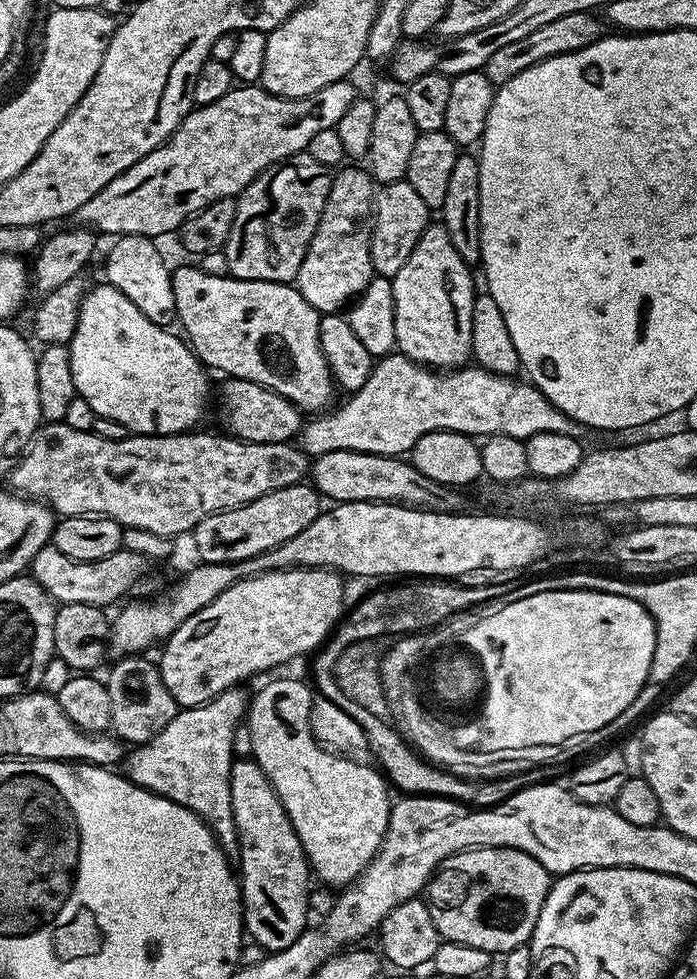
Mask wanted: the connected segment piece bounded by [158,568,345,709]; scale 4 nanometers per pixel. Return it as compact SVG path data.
M288 568L264 572L240 580L222 594L191 615L171 633L161 647L158 667L167 690L179 707L195 708L212 700L227 688L235 687L260 672L288 662L302 654L317 651L339 625L343 617L343 577L333 569Z

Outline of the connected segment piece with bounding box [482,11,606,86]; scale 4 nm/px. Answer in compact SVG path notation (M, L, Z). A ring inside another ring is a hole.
M593 11L566 14L563 18L558 18L555 22L549 22L547 26L541 26L539 30L533 30L529 35L510 42L504 48L497 50L482 70L486 74L486 78L490 78L492 85L499 86L510 82L510 78L522 74L522 70L530 70L530 66L541 64L555 56L582 50L594 42L603 40L605 35L605 21Z

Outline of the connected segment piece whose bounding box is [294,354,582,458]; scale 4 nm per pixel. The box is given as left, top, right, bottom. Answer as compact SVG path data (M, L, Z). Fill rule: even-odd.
M389 354L375 361L366 386L362 386L358 391L351 393L351 395L347 397L348 401L346 401L337 412L329 411L327 414L320 414L315 418L309 419L312 420L309 424L308 421L303 423L300 431L297 432L294 437L294 444L309 458L315 458L322 454L330 454L334 450L369 452L370 454L378 454L379 456L394 456L400 458L405 454L411 453L413 446L418 442L418 438L422 438L422 434L430 434L431 432L461 432L462 435L473 438L497 436L497 434L501 432L502 434L510 434L510 438L518 438L522 441L529 440L534 434L542 434L543 432L549 432L550 434L566 434L567 436L574 437L579 437L581 435L582 425L580 425L578 421L570 419L565 412L554 407L554 405L537 390L535 384L525 382L523 379L521 379L522 381L518 379L519 378L513 378L512 376L499 376L479 366L465 366L463 368L453 368L451 370L435 372L431 368L424 367L423 364L415 364L413 360L409 360L408 357L403 354Z

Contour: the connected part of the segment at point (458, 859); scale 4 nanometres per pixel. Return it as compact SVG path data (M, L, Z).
M470 848L467 852L456 852L450 858L438 865L432 877L428 879L426 885L426 903L428 909L432 911L434 918L434 926L440 928L441 937L447 938L454 944L465 944L466 946L478 946L478 950L486 950L493 954L503 954L511 950L514 944L528 944L538 914L544 905L544 897L546 890L551 888L553 877L547 872L540 863L536 861L530 854L526 854L522 850L514 850L513 848Z

